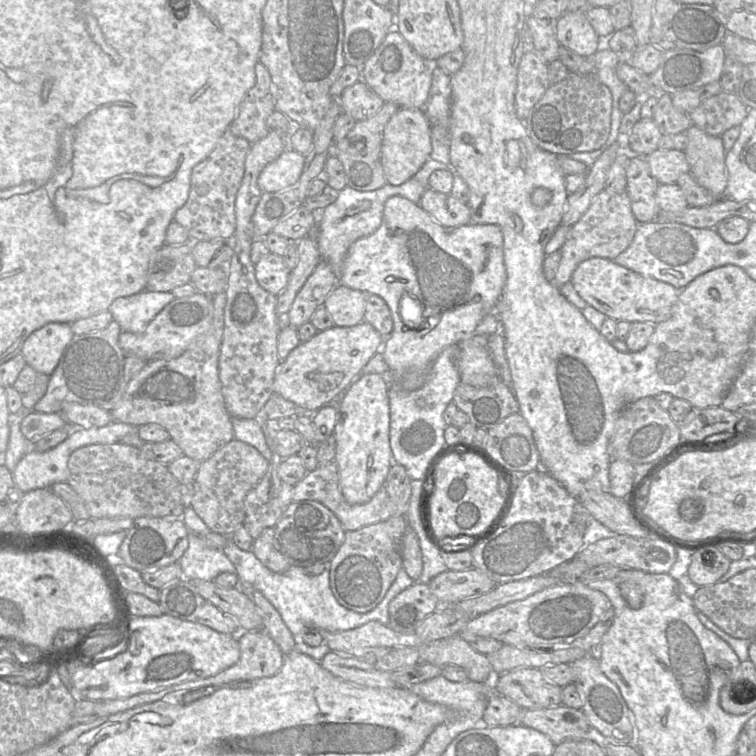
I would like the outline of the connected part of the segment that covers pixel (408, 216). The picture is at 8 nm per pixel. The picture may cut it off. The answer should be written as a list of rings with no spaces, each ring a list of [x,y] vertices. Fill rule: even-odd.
[[[392,196],[385,202],[378,229],[351,244],[338,284],[378,295],[387,304],[393,329],[384,338],[380,351],[389,367],[387,378],[391,385],[395,384],[406,391],[421,388],[437,355],[447,346],[468,339],[485,315],[496,312],[496,305],[507,278],[503,243],[503,234],[498,225],[468,223],[457,227],[444,227],[424,211],[419,203],[401,196]],[[404,294],[418,299],[423,307],[423,323],[417,329],[407,328],[400,317],[399,302]]]

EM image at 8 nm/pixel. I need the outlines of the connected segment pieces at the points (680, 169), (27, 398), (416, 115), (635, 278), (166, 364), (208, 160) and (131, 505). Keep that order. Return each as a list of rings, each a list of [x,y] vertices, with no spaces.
[[[657,149],[647,155],[651,175],[659,184],[675,184],[683,173],[690,173],[690,165],[684,151]]]
[[[27,364],[25,365],[13,387],[19,393],[22,406],[26,410],[33,410],[34,405],[44,396],[49,380],[50,376],[36,371]]]
[[[400,108],[384,128],[381,163],[388,184],[398,186],[414,176],[432,152],[431,124],[423,109]]]
[[[593,257],[581,262],[574,270],[571,283],[579,296],[589,306],[616,321],[649,322],[666,321],[678,300],[679,291],[674,286],[651,277],[642,276],[613,260]]]
[[[223,291],[210,297],[213,315],[209,329],[180,356],[147,361],[127,384],[120,401],[110,411],[113,421],[136,427],[150,423],[162,426],[185,456],[199,462],[207,460],[220,447],[235,439],[218,375],[226,293]]]
[[[227,129],[208,155],[193,168],[188,198],[173,217],[175,222],[186,229],[188,242],[230,239],[234,234],[236,194],[244,175],[245,159],[250,147],[249,141]]]
[[[121,442],[91,444],[73,451],[67,483],[83,500],[91,518],[181,517],[181,483],[167,465],[146,459],[140,448]]]

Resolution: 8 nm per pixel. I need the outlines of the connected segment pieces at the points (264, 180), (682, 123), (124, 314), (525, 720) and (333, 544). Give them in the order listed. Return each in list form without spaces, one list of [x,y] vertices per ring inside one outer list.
[[[286,148],[261,171],[257,184],[262,192],[277,192],[294,185],[304,168],[305,156]]]
[[[662,93],[655,108],[653,120],[658,125],[662,135],[687,131],[692,125],[688,113],[678,110],[672,103],[672,95]]]
[[[143,290],[115,299],[108,311],[119,324],[121,331],[141,334],[145,332],[151,320],[174,299],[170,291]]]
[[[557,705],[538,710],[523,710],[519,723],[545,735],[556,745],[586,738],[591,727],[581,709]]]
[[[316,500],[292,501],[274,526],[274,548],[290,566],[308,568],[317,563],[329,563],[344,542],[345,531],[324,504]]]

